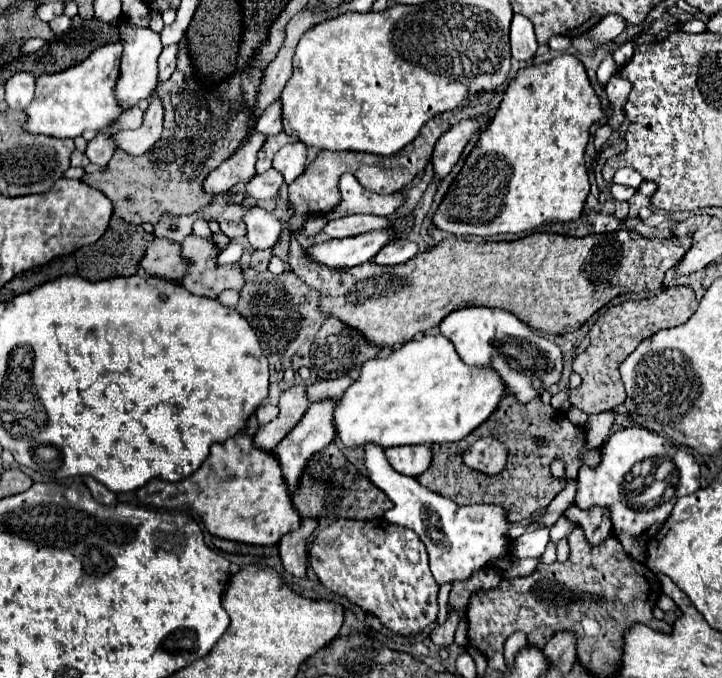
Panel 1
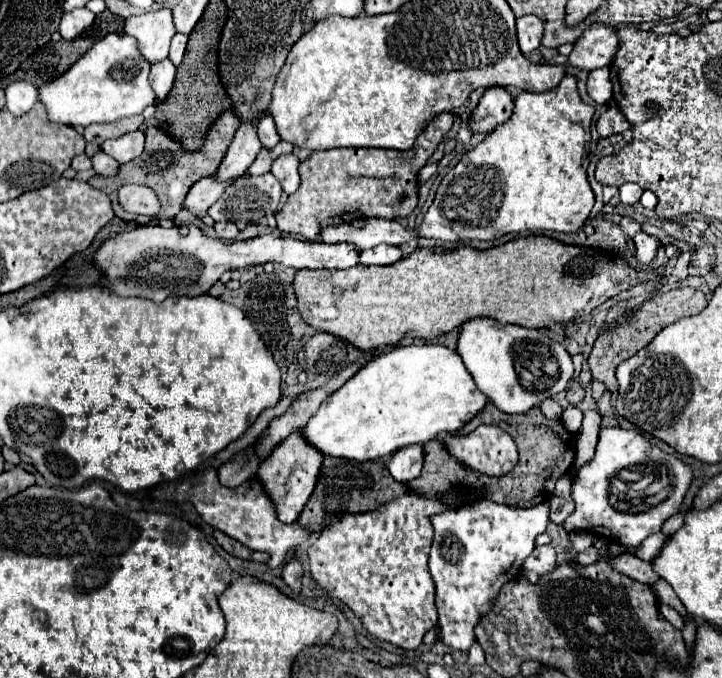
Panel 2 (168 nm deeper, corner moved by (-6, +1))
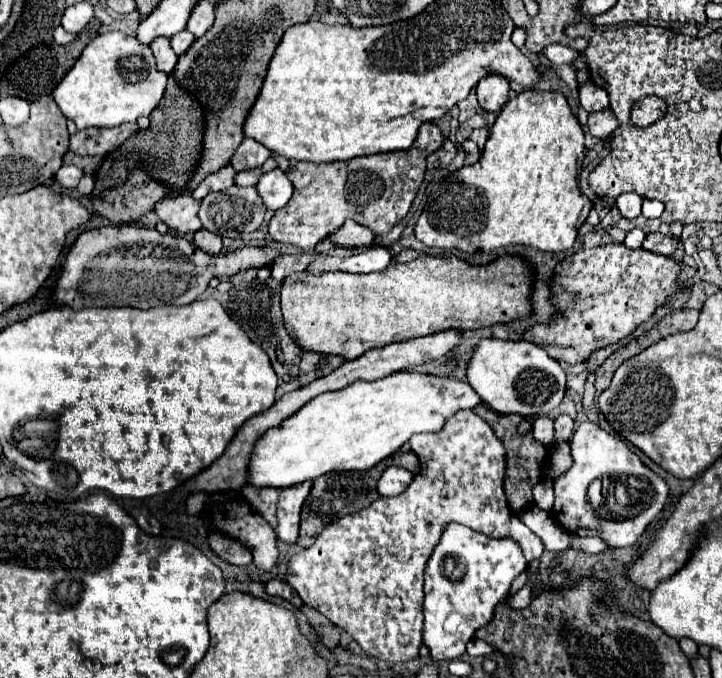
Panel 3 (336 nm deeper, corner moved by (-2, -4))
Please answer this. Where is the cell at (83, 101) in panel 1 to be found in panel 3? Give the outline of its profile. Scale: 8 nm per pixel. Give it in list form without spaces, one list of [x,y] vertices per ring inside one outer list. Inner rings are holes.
[[[105,32],[85,46],[75,66],[53,90],[53,100],[77,128],[119,126],[123,122],[135,122],[139,116],[149,116],[163,98],[165,84],[167,74],[157,70],[151,48],[141,46],[123,32]]]

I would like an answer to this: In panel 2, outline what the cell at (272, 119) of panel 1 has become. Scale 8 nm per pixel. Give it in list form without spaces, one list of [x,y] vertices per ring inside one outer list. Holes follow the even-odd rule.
[[[265,115],[265,117],[259,121],[259,125],[257,125],[257,135],[259,135],[259,141],[261,141],[261,145],[263,145],[265,149],[273,149],[273,147],[281,141],[279,135],[277,135],[277,131],[275,131],[275,123],[271,121],[269,115]]]

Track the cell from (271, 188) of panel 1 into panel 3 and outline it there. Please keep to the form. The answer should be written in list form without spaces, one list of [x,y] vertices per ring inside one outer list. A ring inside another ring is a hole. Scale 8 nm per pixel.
[[[231,186],[225,192],[211,192],[209,196],[203,198],[199,208],[199,220],[203,222],[205,230],[211,230],[227,238],[237,238],[239,234],[255,232],[263,224],[265,212],[267,208],[263,208],[263,200],[259,200],[259,192],[255,186],[249,188]]]

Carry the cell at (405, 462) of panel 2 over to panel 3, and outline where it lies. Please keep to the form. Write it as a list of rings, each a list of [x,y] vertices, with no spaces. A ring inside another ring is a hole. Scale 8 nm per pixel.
[[[389,466],[383,476],[379,478],[379,484],[377,484],[377,490],[381,496],[395,496],[395,494],[401,494],[409,484],[411,484],[411,478],[415,478],[413,472],[409,472],[407,468],[401,468],[401,466]]]

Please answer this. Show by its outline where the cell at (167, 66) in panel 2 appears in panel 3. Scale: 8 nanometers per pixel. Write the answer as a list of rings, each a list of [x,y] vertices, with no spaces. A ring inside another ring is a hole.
[[[159,38],[151,44],[151,50],[153,50],[153,56],[155,56],[155,62],[157,62],[157,68],[165,74],[171,74],[171,70],[175,68],[177,64],[177,56],[173,54],[171,46],[169,46],[169,40],[167,38]]]

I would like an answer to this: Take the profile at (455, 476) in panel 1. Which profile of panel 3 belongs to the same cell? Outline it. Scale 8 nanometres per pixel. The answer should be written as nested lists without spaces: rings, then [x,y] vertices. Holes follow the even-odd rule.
[[[479,404],[473,410],[477,416],[481,416],[483,420],[489,422],[489,426],[495,430],[497,438],[503,442],[505,450],[507,450],[507,476],[505,476],[505,494],[507,494],[507,502],[509,508],[513,510],[513,514],[519,514],[523,508],[533,504],[533,486],[545,480],[547,474],[547,462],[549,462],[549,448],[545,444],[541,444],[539,440],[533,438],[533,432],[529,430],[527,434],[519,434],[517,428],[523,420],[533,422],[533,418],[525,418],[519,414],[507,414],[507,416],[499,416],[497,412],[489,410],[485,404]],[[541,468],[541,472],[539,472]]]

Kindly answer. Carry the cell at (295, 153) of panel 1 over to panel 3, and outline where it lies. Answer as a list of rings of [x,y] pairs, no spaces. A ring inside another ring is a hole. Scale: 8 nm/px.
[[[275,168],[271,172],[265,172],[265,176],[261,176],[257,190],[269,210],[279,210],[289,202],[293,194],[293,184],[281,168]]]

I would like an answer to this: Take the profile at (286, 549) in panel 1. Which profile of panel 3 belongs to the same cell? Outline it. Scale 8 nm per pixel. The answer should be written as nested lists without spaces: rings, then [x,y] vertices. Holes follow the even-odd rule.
[[[279,578],[269,580],[269,582],[265,584],[265,590],[267,590],[267,594],[281,596],[281,598],[289,600],[289,602],[291,602],[293,606],[297,606],[297,608],[301,608],[301,606],[303,606],[303,602],[301,602],[299,594],[297,594],[297,592],[295,592],[287,582],[283,582],[283,580],[279,580]]]

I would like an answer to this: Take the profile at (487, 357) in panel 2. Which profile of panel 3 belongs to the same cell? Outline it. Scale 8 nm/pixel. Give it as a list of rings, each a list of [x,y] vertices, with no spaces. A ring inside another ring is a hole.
[[[497,338],[479,340],[467,364],[467,382],[479,394],[481,402],[485,402],[497,414],[543,416],[557,408],[565,396],[565,372],[559,366],[559,362],[553,360],[543,348],[525,340],[497,340]]]

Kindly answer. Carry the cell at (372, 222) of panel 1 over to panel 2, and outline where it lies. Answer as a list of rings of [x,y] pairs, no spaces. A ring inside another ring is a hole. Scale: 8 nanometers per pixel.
[[[565,75],[563,81],[547,91],[547,93],[529,93],[523,91],[515,99],[515,109],[509,121],[495,127],[475,149],[467,151],[463,159],[443,177],[431,207],[425,213],[425,219],[419,227],[401,229],[397,221],[387,219],[367,219],[363,229],[355,229],[349,223],[327,227],[321,231],[323,243],[353,243],[359,251],[371,249],[381,243],[389,245],[403,245],[411,239],[439,239],[439,241],[467,241],[467,239],[481,239],[481,241],[495,241],[505,233],[521,233],[521,231],[561,231],[561,233],[575,233],[581,229],[585,219],[591,213],[595,203],[595,195],[587,181],[587,163],[585,153],[591,143],[591,119],[593,107],[585,105],[577,93],[577,79]],[[439,207],[439,209],[437,209]],[[437,211],[445,223],[437,223]]]

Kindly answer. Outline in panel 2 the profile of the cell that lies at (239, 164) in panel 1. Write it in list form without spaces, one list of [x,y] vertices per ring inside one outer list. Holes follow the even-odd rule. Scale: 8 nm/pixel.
[[[207,177],[207,179],[197,181],[197,183],[189,189],[189,193],[187,193],[185,201],[183,201],[183,209],[187,209],[191,215],[199,217],[203,223],[213,225],[213,219],[207,217],[207,209],[215,203],[215,199],[219,199],[219,195],[221,195],[229,185],[231,185],[231,181],[219,183],[219,181],[215,181],[213,177]]]

